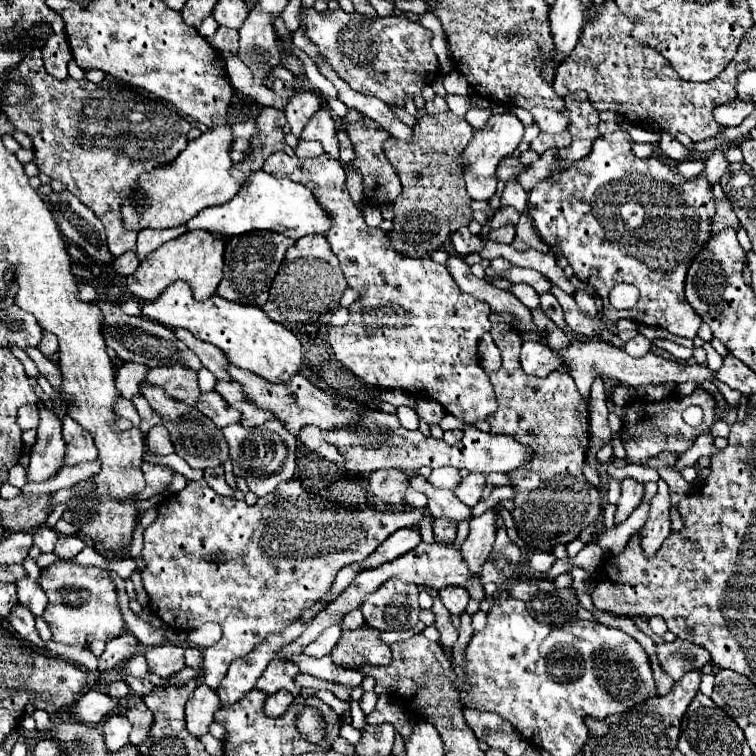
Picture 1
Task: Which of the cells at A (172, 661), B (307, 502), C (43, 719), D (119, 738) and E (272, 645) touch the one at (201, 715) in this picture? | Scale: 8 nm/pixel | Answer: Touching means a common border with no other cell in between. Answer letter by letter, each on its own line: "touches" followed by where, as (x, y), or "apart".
A: apart
B: touches (207, 686)
C: apart
D: apart
E: touches (218, 699)

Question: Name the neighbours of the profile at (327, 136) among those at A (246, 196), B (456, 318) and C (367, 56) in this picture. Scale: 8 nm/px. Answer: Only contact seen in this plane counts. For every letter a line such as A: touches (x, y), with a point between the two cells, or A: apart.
A: apart
B: touches (331, 156)
C: apart

